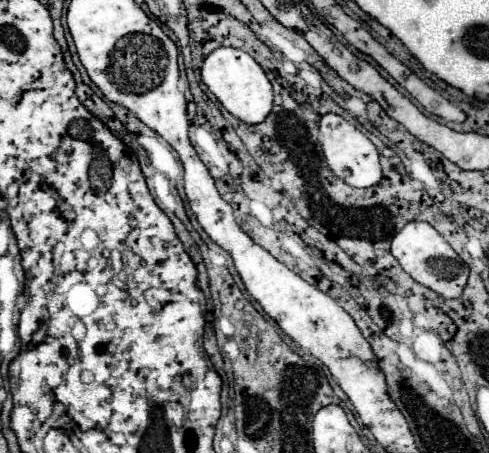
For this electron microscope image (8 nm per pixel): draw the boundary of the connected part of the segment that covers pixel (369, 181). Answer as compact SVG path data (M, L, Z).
M324 114L320 120L320 144L324 150L324 158L330 166L330 170L344 180L346 184L354 188L368 188L380 182L382 170L380 170L380 154L376 146L348 120L344 120L338 114Z

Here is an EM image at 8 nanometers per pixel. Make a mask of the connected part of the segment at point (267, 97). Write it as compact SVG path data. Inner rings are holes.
M216 48L204 58L202 64L202 82L208 90L218 98L218 102L240 122L244 124L260 124L272 110L272 86L266 78L260 64L238 48Z

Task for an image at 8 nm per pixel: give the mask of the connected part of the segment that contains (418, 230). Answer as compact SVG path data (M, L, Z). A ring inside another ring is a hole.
M408 222L392 238L390 252L418 284L434 290L442 298L458 298L462 294L468 280L468 266L458 258L452 246L428 222Z

